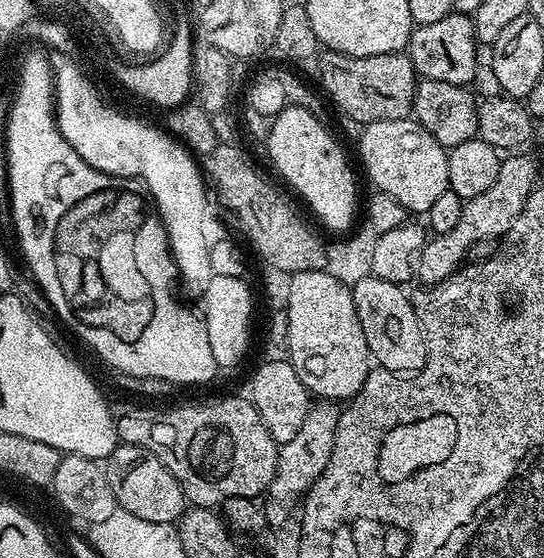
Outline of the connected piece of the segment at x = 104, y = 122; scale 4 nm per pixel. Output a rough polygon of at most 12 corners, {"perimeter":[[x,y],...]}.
{"perimeter":[[69,58],[57,128],[86,164],[143,183],[182,290],[201,296],[226,230],[197,159],[111,110]]}

